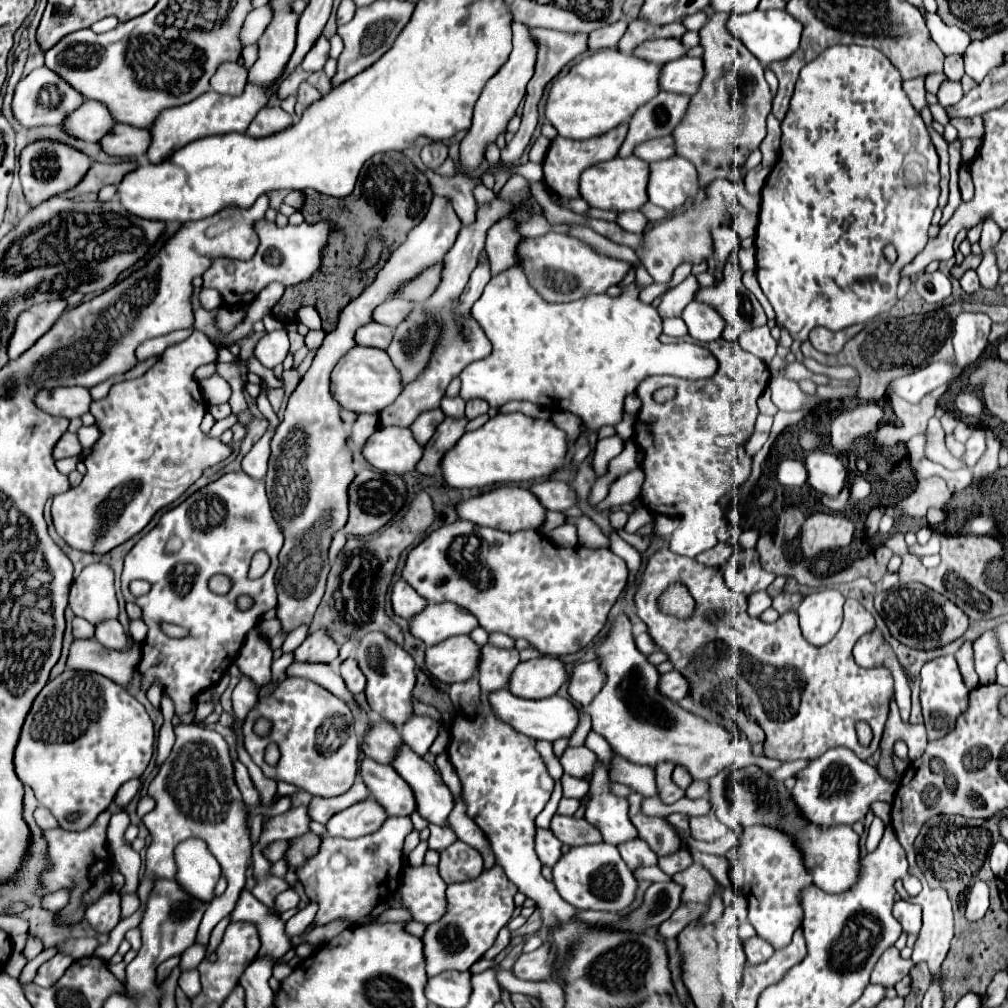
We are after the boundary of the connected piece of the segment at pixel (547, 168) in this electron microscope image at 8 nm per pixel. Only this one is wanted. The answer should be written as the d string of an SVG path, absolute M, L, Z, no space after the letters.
M619 125L617 129L609 131L607 135L599 135L599 137L593 137L593 139L585 139L585 141L571 141L571 139L563 139L563 137L555 137L551 141L551 147L547 151L547 157L543 161L543 179L547 183L547 189L551 193L555 193L557 197L561 199L577 199L581 197L579 195L579 177L581 173L591 167L591 165L597 165L599 161L609 161L609 159L615 159L617 157L617 151L619 147L623 145L627 137L627 125Z

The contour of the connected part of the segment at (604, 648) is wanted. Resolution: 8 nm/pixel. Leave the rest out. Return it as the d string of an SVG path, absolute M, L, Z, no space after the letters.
M619 615L611 635L597 647L597 657L603 665L603 671L607 675L607 681L603 685L603 689L599 691L599 695L585 707L579 708L579 712L586 712L593 719L593 731L603 735L611 749L625 757L627 761L635 763L635 765L647 765L647 767L655 767L659 763L673 763L673 765L681 765L685 767L693 779L711 779L717 773L721 773L727 767L747 767L747 765L759 765L762 770L775 771L781 766L781 762L776 759L766 757L753 757L749 747L749 739L743 733L731 733L729 729L725 729L723 725L717 725L713 721L707 721L691 711L685 711L679 703L675 703L673 699L667 699L665 695L661 695L659 691L659 679L661 673L657 671L655 665L651 665L647 661L647 657L643 657L637 647L635 641L631 637L631 623L627 619L627 615Z

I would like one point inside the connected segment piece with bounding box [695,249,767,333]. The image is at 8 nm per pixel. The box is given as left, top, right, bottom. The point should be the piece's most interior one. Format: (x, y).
(730, 299)

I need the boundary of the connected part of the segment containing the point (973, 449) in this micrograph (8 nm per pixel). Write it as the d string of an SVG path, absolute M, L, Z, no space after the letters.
M977 429L977 431L969 437L969 441L967 441L967 453L965 453L963 461L965 461L969 467L973 467L973 465L979 461L979 457L983 455L983 451L985 451L985 433L983 433L981 429Z

